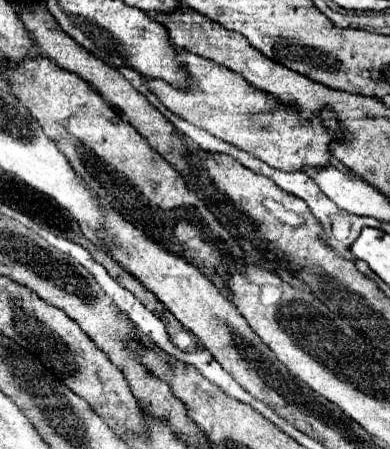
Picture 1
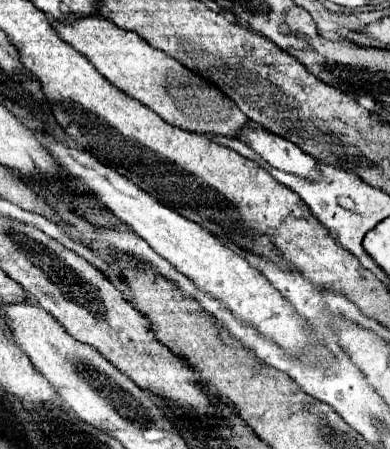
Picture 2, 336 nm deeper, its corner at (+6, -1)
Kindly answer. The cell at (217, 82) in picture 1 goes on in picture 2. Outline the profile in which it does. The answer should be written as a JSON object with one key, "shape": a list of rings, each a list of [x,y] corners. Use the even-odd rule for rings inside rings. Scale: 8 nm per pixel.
{"shape":[[[84,16],[68,22],[52,20],[50,24],[56,34],[64,42],[74,46],[80,54],[84,54],[110,84],[114,84],[130,98],[152,108],[172,126],[198,134],[236,136],[240,128],[250,122],[236,108],[236,104],[226,98],[214,84],[206,82],[198,74],[182,66],[178,60],[166,56],[162,50],[152,48],[136,32],[122,30],[102,16]]]}

